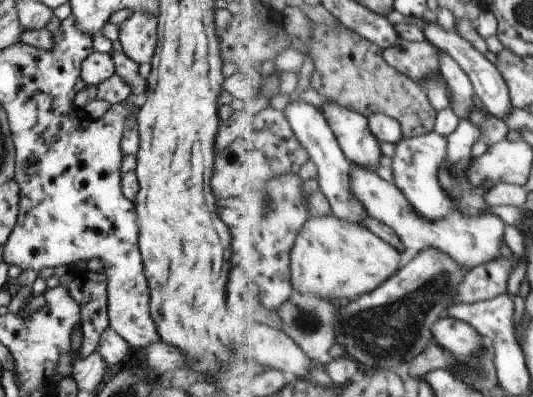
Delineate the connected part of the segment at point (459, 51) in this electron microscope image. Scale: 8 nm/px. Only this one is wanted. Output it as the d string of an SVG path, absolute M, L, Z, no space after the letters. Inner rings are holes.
M438 21L435 24L427 22L424 30L427 40L430 43L449 52L460 63L464 72L470 77L475 88L475 94L481 99L484 108L488 110L488 112L498 115L501 119L505 120L505 116L508 116L508 113L514 109L514 106L512 104L508 83L500 72L500 69L492 64L492 62L484 56L483 52L480 52L460 33L457 31L447 31L439 25Z

